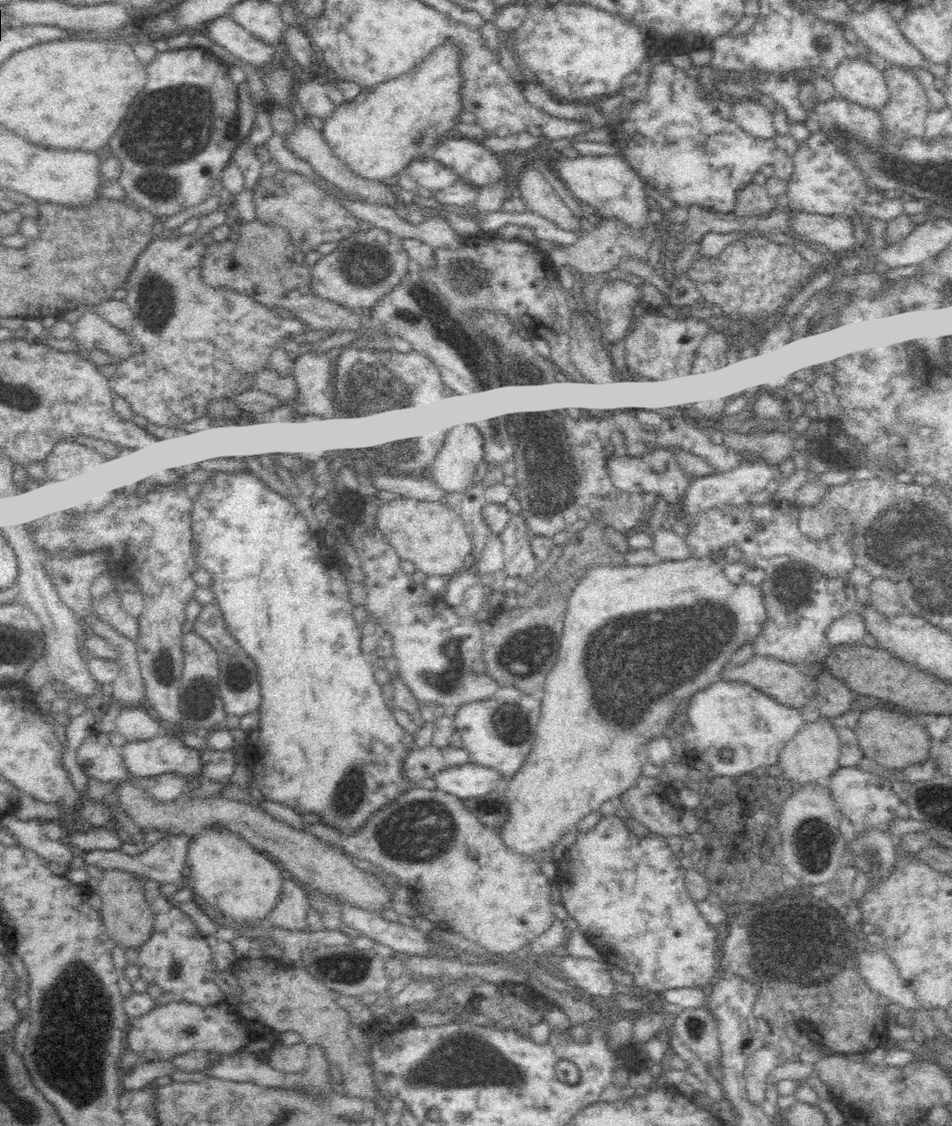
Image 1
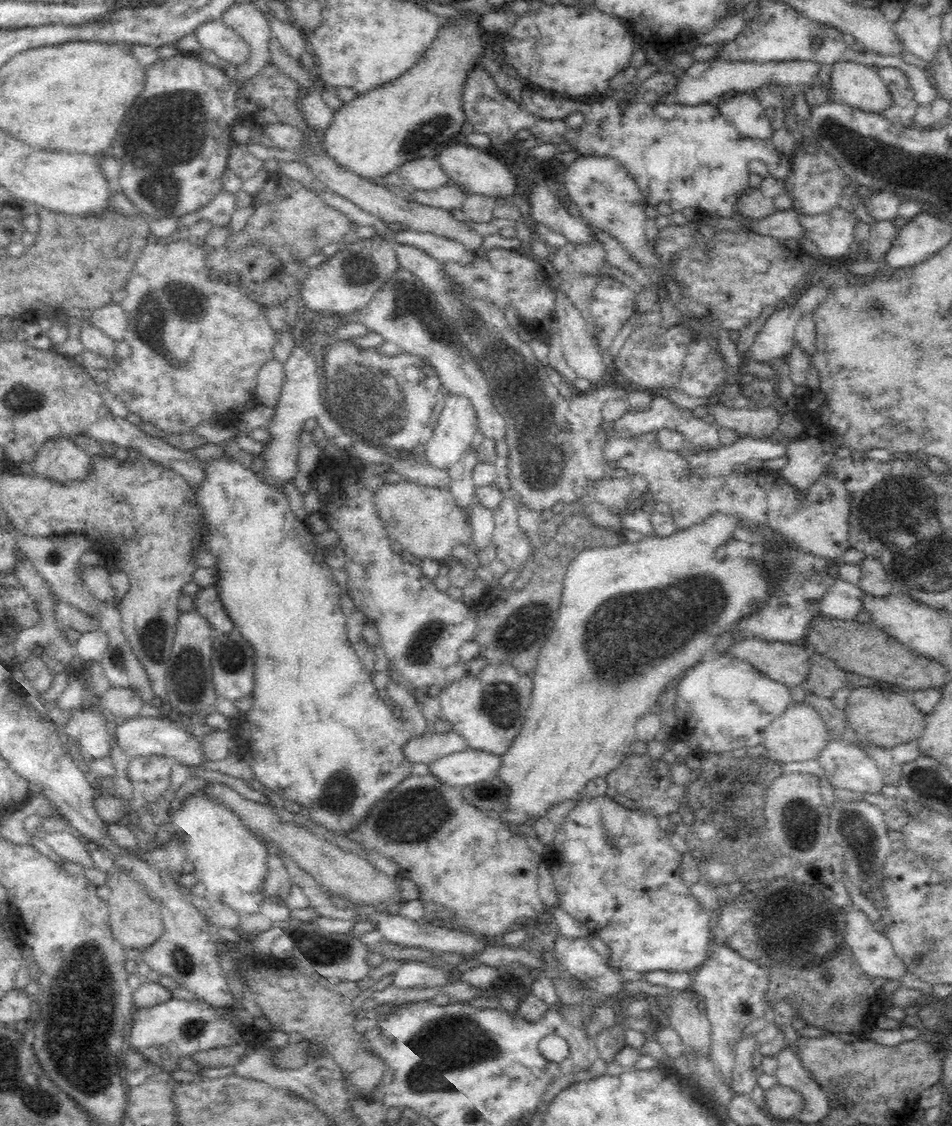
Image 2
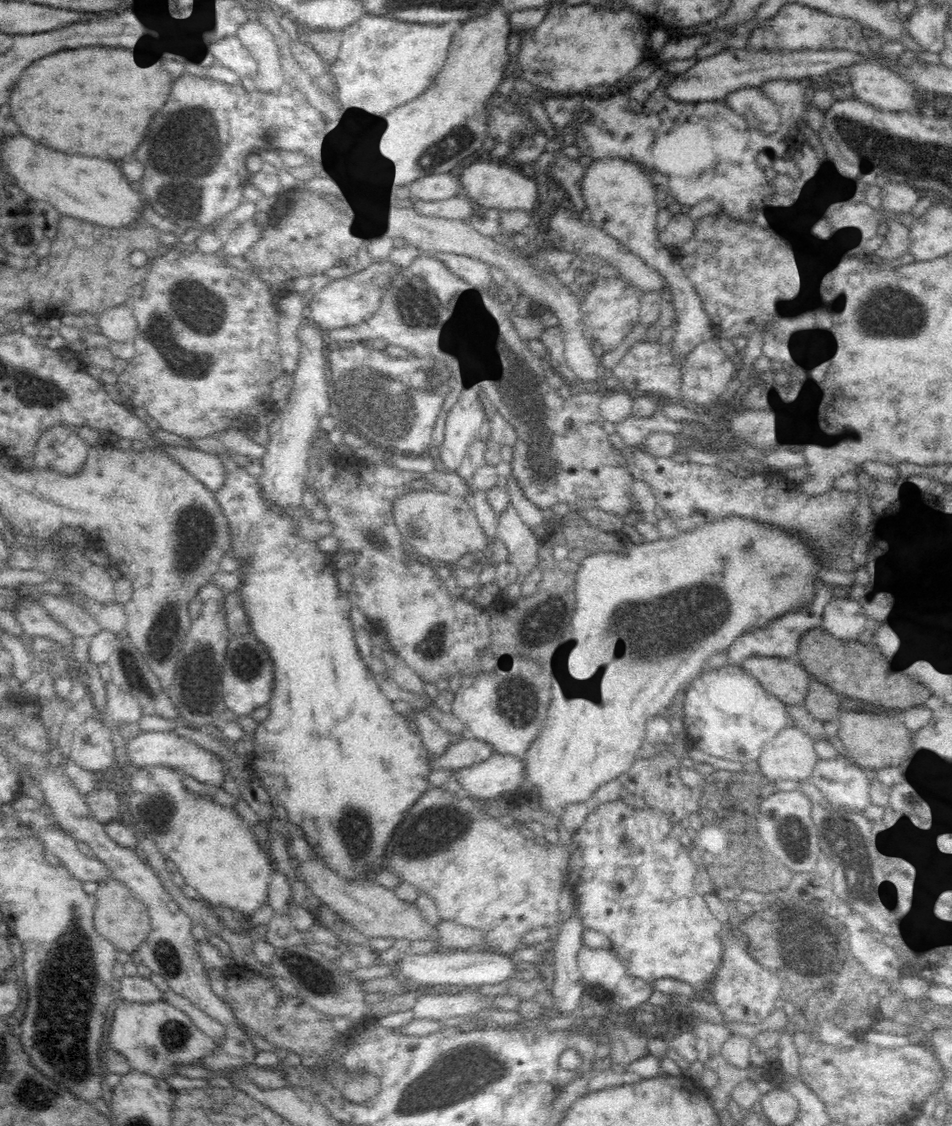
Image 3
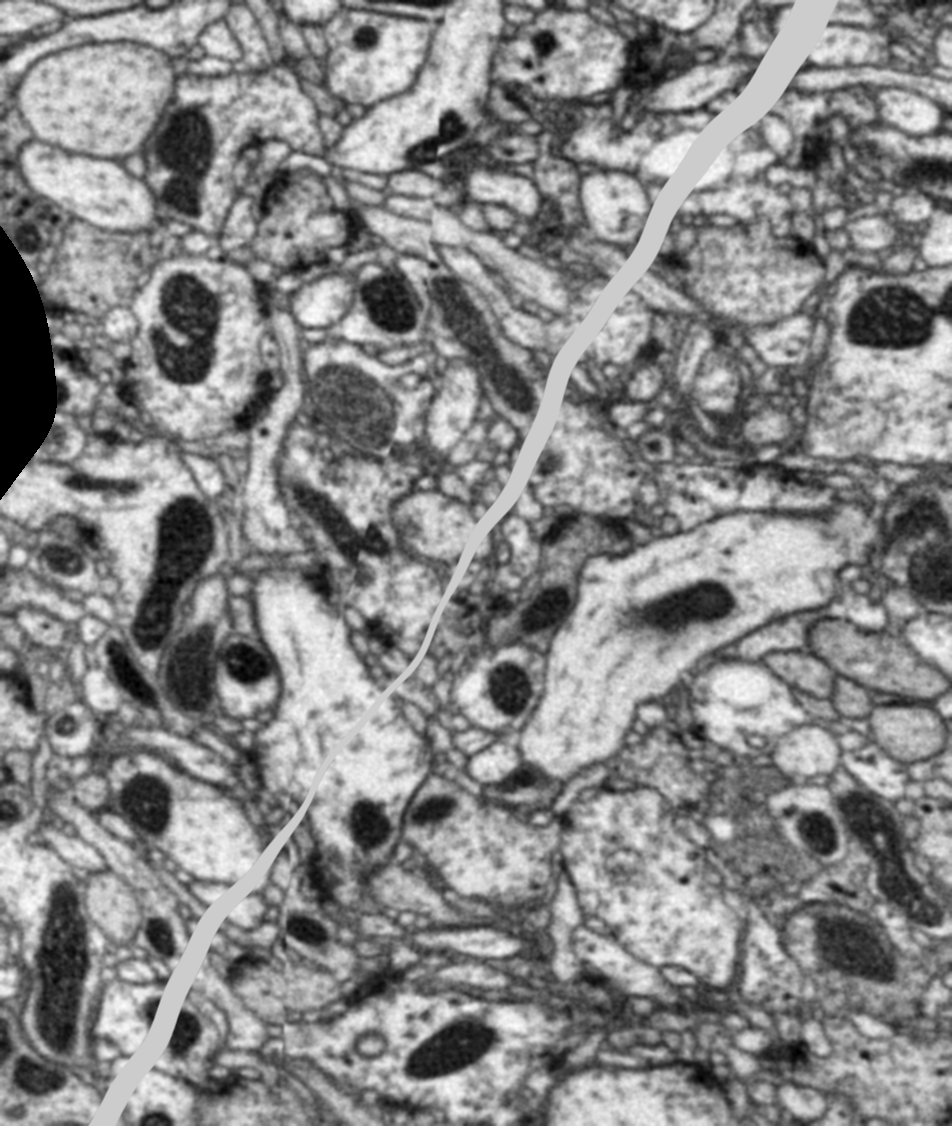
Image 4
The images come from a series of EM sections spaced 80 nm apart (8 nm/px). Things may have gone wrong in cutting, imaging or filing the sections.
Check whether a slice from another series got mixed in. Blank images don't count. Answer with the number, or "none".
none

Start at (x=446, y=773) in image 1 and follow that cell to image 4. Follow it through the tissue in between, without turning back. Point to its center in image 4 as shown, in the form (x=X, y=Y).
(x=494, y=765)

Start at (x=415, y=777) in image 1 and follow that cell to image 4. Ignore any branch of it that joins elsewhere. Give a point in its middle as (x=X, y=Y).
(x=472, y=741)

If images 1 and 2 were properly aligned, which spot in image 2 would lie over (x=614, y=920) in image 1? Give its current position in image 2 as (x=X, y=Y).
(x=603, y=900)

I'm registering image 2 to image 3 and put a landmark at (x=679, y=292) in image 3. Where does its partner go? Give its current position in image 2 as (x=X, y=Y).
(x=672, y=292)

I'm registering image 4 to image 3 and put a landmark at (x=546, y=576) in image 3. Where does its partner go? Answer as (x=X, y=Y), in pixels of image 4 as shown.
(x=543, y=575)

